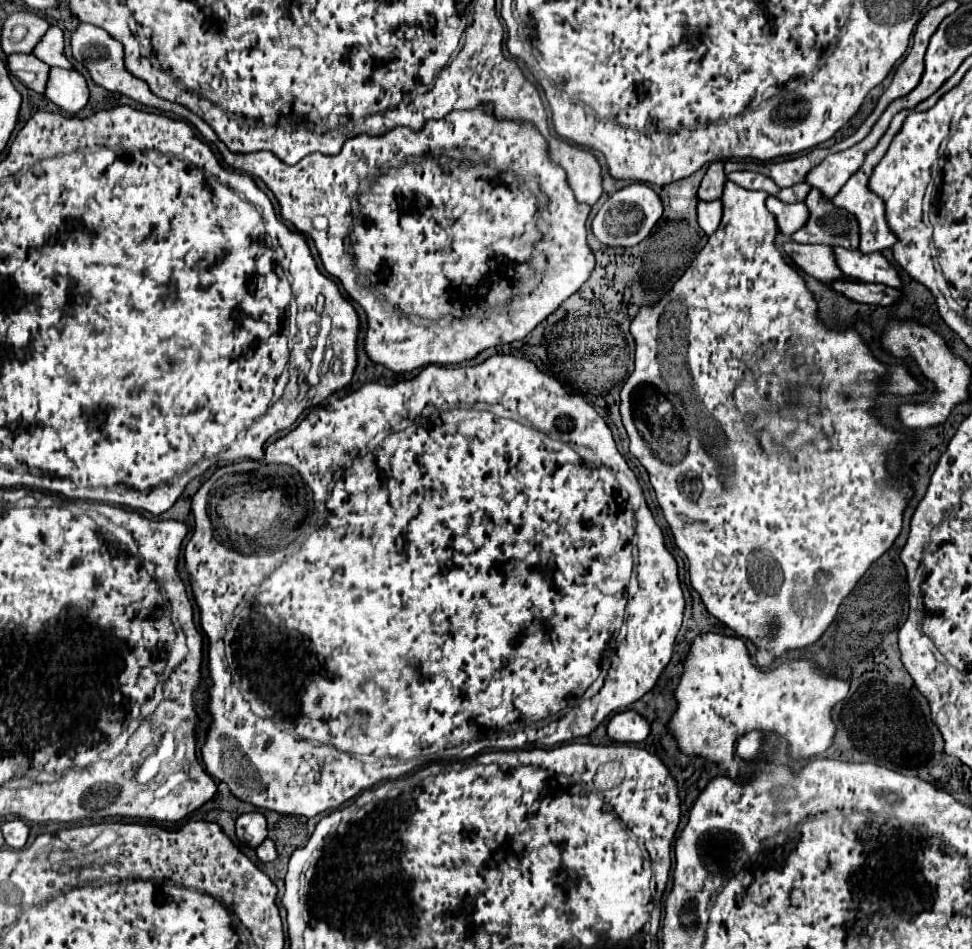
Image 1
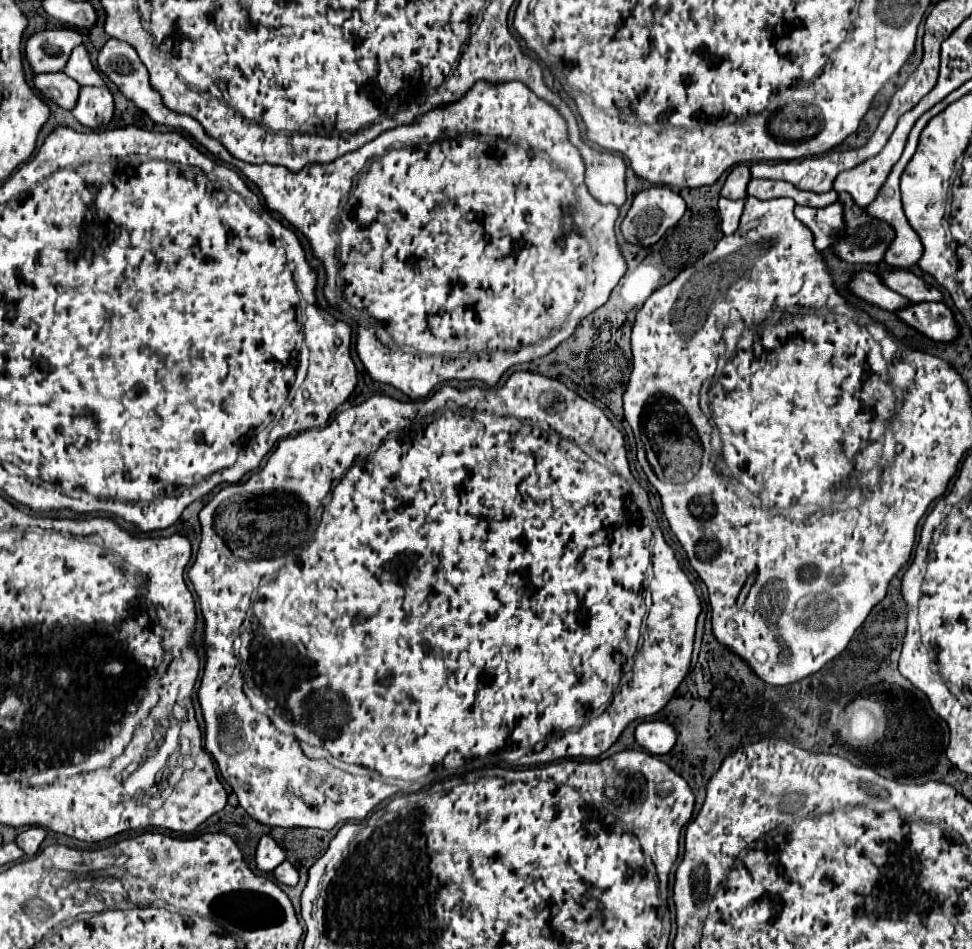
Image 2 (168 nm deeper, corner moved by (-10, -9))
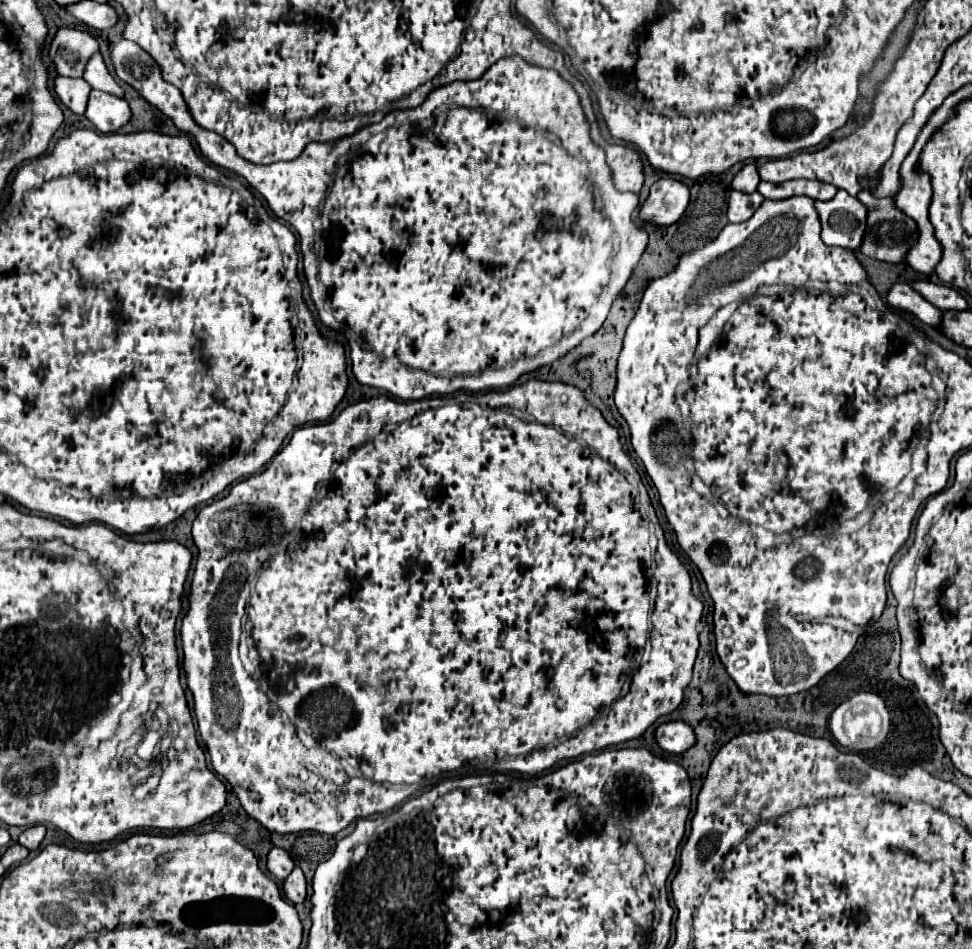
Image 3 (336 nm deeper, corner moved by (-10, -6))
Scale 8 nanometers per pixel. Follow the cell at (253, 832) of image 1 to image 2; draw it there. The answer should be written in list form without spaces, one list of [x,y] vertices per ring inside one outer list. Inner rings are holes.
[[[261,837],[259,847],[257,847],[257,855],[255,855],[257,867],[263,873],[273,873],[275,867],[279,867],[285,861],[285,851],[271,839],[271,837]]]

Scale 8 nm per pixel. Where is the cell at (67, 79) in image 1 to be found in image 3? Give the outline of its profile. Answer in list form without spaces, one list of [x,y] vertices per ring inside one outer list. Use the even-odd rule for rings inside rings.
[[[91,90],[85,118],[99,132],[117,132],[121,126],[125,126],[129,122],[131,110],[129,110],[129,104],[125,102],[125,98],[105,94],[99,90]]]

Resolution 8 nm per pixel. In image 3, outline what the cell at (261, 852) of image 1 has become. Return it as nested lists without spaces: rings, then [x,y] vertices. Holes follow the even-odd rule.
[[[295,866],[293,872],[283,880],[283,892],[285,892],[285,896],[287,896],[291,902],[297,904],[297,902],[303,902],[303,900],[305,900],[305,888],[307,888],[305,876],[303,876],[301,868]]]

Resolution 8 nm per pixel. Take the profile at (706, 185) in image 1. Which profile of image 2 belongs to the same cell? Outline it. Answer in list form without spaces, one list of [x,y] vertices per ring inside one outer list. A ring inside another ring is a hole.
[[[737,165],[729,173],[729,177],[727,177],[727,181],[725,181],[723,189],[721,189],[721,195],[729,197],[729,199],[743,199],[743,197],[747,197],[747,183],[749,183],[749,179],[751,179],[751,171],[747,169],[747,165]]]

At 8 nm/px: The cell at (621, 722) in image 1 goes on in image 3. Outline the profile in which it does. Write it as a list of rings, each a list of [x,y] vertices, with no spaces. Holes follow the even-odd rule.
[[[681,720],[663,722],[655,730],[655,740],[661,750],[681,754],[695,744],[695,734],[693,734],[693,728]]]

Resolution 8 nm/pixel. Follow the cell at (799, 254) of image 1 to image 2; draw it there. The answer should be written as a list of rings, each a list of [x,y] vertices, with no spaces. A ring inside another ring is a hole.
[[[863,271],[863,273],[857,273],[855,279],[849,283],[849,289],[853,295],[881,307],[881,309],[887,309],[887,311],[899,311],[899,309],[905,309],[907,307],[907,297],[901,297],[899,293],[895,293],[893,289],[889,289],[881,277],[869,273],[869,271]]]

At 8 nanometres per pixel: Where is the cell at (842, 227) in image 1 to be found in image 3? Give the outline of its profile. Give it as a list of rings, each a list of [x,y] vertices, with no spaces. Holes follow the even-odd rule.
[[[861,190],[857,194],[857,198],[867,206],[867,230],[863,234],[863,244],[861,244],[859,252],[863,256],[891,262],[891,264],[903,262],[903,256],[915,244],[915,234],[917,234],[915,222],[911,218],[907,218],[901,210],[895,210],[895,206],[891,204],[891,198],[877,200],[867,190]]]

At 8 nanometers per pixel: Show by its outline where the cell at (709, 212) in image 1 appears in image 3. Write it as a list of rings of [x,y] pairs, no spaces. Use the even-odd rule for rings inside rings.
[[[731,192],[729,196],[729,208],[727,208],[727,218],[729,222],[745,222],[753,216],[753,212],[759,208],[763,202],[763,196],[759,192],[743,194],[743,192]]]

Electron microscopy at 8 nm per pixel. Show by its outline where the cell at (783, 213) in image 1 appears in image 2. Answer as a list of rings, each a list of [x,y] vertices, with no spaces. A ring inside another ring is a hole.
[[[833,203],[823,209],[813,207],[795,207],[795,217],[803,221],[815,235],[815,247],[819,251],[835,245],[839,235],[843,235],[843,203]]]

